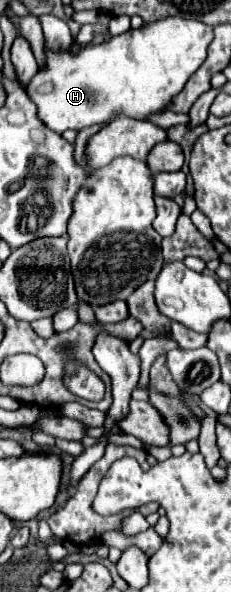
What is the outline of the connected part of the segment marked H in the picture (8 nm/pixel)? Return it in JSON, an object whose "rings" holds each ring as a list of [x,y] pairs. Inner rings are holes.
{"rings":[[[167,16],[163,20],[149,22],[137,30],[131,28],[129,32],[113,36],[103,44],[87,44],[79,52],[73,52],[71,48],[67,50],[43,48],[45,66],[29,82],[27,94],[37,106],[37,118],[57,134],[65,132],[67,128],[81,130],[93,124],[103,124],[109,122],[111,116],[147,120],[151,114],[163,112],[167,104],[173,100],[173,96],[177,96],[185,88],[191,74],[205,62],[211,40],[213,28],[207,28],[207,24],[199,20]]]}

